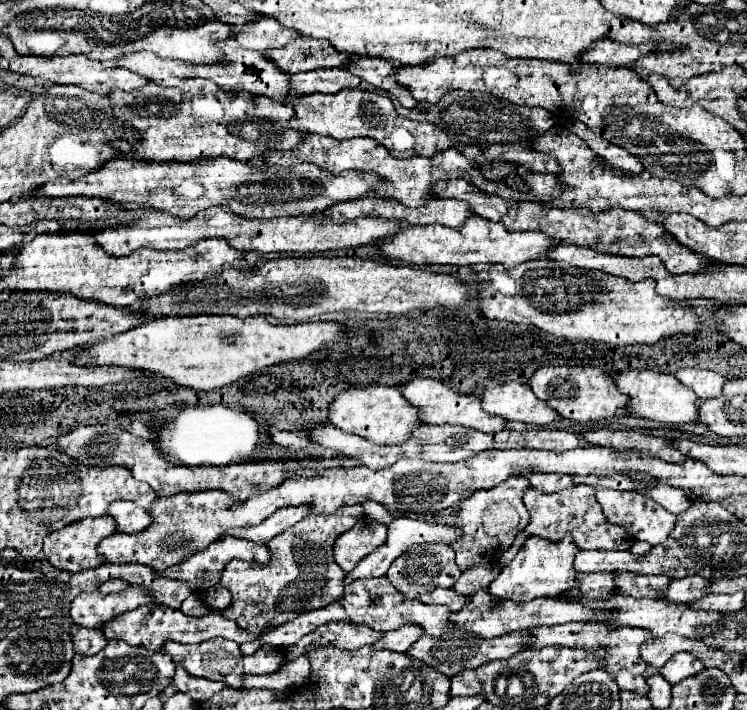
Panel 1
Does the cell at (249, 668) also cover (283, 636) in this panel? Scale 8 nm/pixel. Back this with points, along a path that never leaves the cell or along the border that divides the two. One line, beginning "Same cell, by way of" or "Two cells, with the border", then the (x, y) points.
Two cells, with the border (243, 655), (253, 654), (260, 646), (262, 646), (262, 644), (265, 643), (287, 647)

